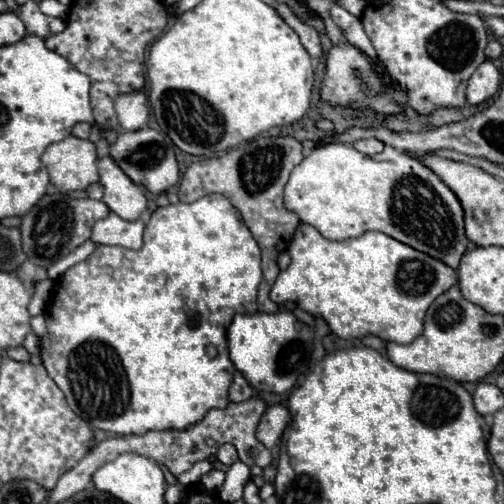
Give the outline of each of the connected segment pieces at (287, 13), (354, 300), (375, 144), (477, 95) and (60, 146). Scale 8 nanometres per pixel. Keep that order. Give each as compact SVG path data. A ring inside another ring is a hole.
M278 4L278 12L284 16L284 20L288 22L288 26L298 34L298 38L300 38L302 46L306 48L306 52L308 52L314 60L318 60L318 58L322 56L322 44L320 44L318 32L316 32L312 26L304 24L302 20L298 20L296 14L294 14L286 4Z
M300 224L300 226L296 228L292 240L294 240L294 244L290 244L290 248L288 248L292 262L290 262L290 266L288 266L286 270L282 270L282 272L278 274L278 278L276 278L276 282L274 282L274 286L272 286L272 290L270 290L270 300L276 302L276 304L280 304L280 302L282 302L282 304L284 304L284 302L294 302L298 308L302 308L302 310L308 312L310 316L322 318L322 320L330 326L330 330L332 330L338 338L342 338L342 340L360 340L360 338L372 334L372 336L378 336L378 338L382 338L382 340L386 340L386 342L410 344L416 336L420 336L420 332L422 332L422 322L424 322L424 316L426 316L426 310L430 308L430 304L432 304L442 292L446 292L448 288L452 288L452 286L456 284L456 270L452 270L452 268L446 266L444 262L434 260L434 258L430 258L428 254L418 252L418 250L414 250L414 248L410 248L410 246L406 246L406 244L402 244L402 242L398 242L398 240L394 240L394 238L390 238L390 236L386 236L386 234L382 234L382 232L364 232L364 234L358 236L358 238L350 238L350 240L344 240L344 242L332 242L332 240L326 240L326 238L324 238L316 228L312 228L310 224Z
M370 138L370 140L356 140L352 146L354 146L358 152L366 154L366 156L374 156L374 154L382 152L382 148L384 148L384 144L382 144L380 140L374 140L374 138Z
M484 60L468 80L468 90L466 90L468 104L472 106L482 104L490 100L498 90L500 90L500 72L490 60Z
M68 136L62 142L50 144L42 154L42 162L48 168L50 182L62 194L68 194L74 190L86 190L90 184L100 182L100 174L98 174L98 166L96 166L96 162L98 162L96 146L90 140L80 140L80 138Z

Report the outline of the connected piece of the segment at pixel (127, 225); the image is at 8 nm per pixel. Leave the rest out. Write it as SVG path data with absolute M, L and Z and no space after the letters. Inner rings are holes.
M110 212L108 218L98 220L92 226L92 242L94 244L106 244L106 246L124 246L130 250L138 250L142 246L142 232L144 222L128 222Z

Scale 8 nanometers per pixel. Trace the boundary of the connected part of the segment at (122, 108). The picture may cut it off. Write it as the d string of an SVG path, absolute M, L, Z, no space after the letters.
M142 90L128 92L116 98L116 114L118 122L124 130L138 130L148 122L148 98Z

